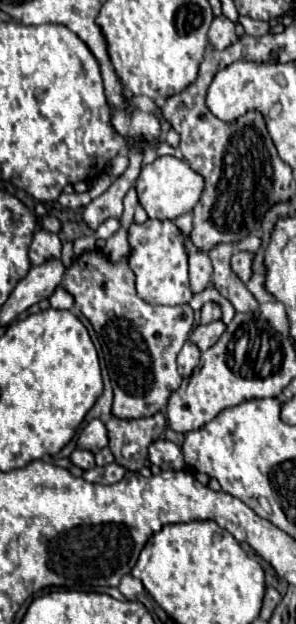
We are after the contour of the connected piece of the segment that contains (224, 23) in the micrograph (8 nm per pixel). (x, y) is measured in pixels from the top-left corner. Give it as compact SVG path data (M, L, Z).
M217 16L209 28L209 42L217 48L217 50L223 50L227 46L231 46L233 42L237 40L237 34L235 34L235 24L225 18L225 16Z

